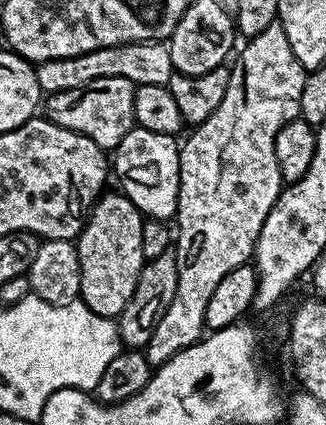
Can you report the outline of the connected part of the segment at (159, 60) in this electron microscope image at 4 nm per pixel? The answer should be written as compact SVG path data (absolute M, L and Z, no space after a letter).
M131 42L125 46L111 46L94 52L86 52L82 56L63 58L41 62L36 66L36 79L45 95L66 92L70 88L82 88L99 78L106 76L122 76L126 80L142 84L168 85L174 73L170 52L164 42Z

